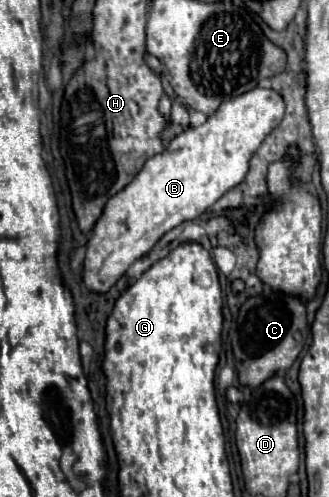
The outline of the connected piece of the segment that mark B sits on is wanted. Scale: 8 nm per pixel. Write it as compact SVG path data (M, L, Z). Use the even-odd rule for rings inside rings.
M252 89L240 97L234 97L218 107L214 115L200 127L188 127L180 135L176 135L164 153L146 159L144 167L138 171L134 181L120 193L108 199L102 217L96 221L92 229L92 237L86 245L84 257L84 285L92 293L106 293L116 281L126 273L126 269L146 255L154 243L170 229L180 225L182 221L190 221L200 217L208 207L212 207L226 191L236 187L248 173L248 161L252 153L260 147L266 135L282 121L284 117L284 101L272 89Z

